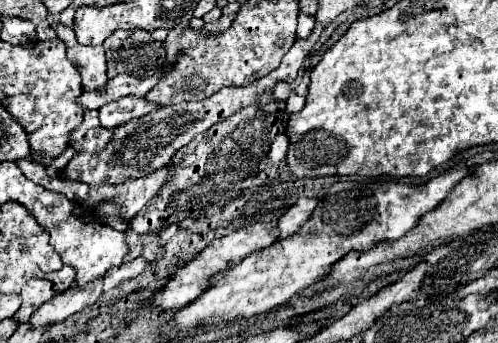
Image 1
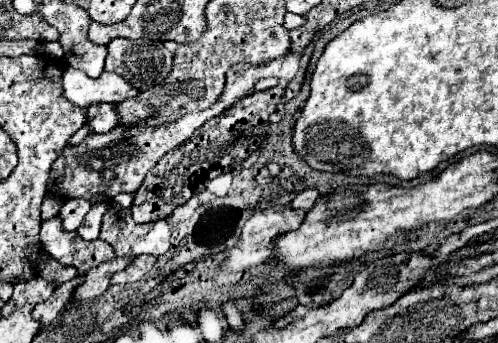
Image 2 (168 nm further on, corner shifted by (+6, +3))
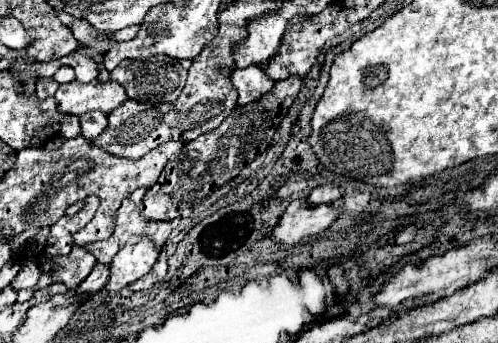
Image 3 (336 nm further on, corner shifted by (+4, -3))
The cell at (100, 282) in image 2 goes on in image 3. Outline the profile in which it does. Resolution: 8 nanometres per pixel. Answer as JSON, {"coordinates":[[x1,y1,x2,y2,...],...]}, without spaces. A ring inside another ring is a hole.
{"coordinates":[[142,236,130,238,130,242,126,242,126,246,122,246,114,256,110,264,110,278,104,290,118,292,126,284,146,276,152,264,158,260,158,254,160,250,156,250,152,242,148,242,148,238,142,238]]}

